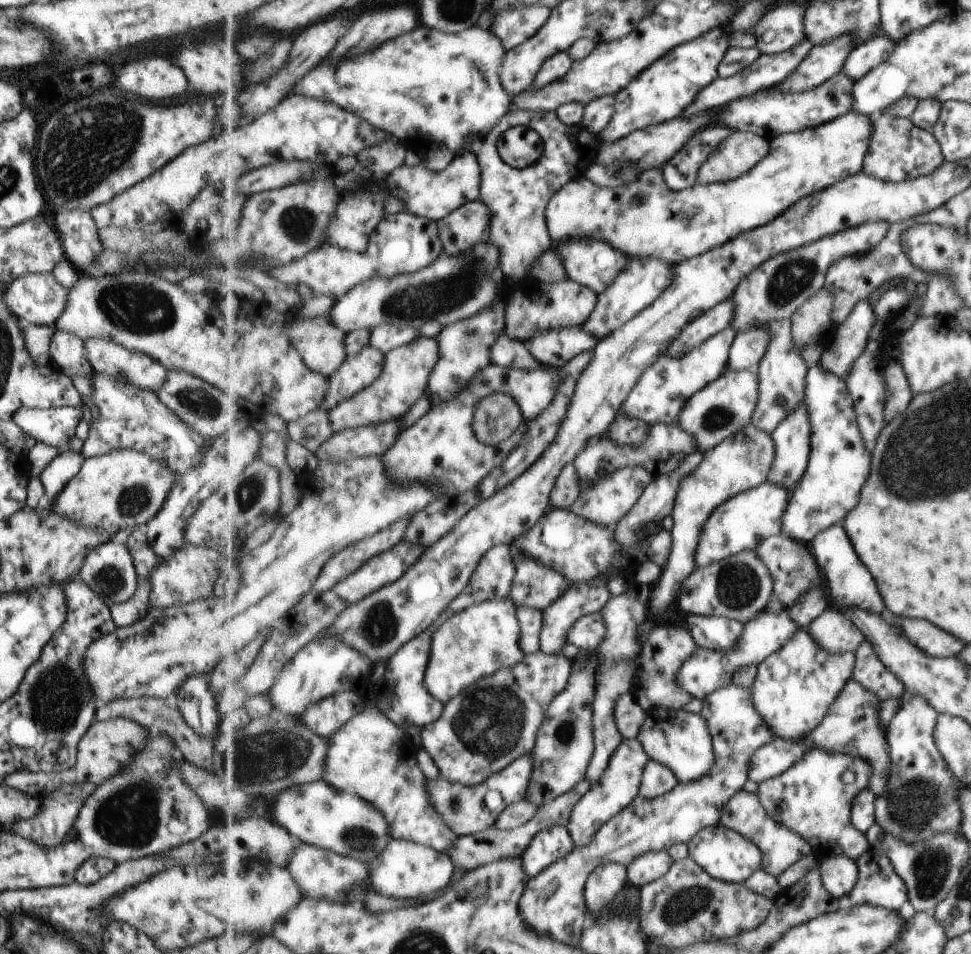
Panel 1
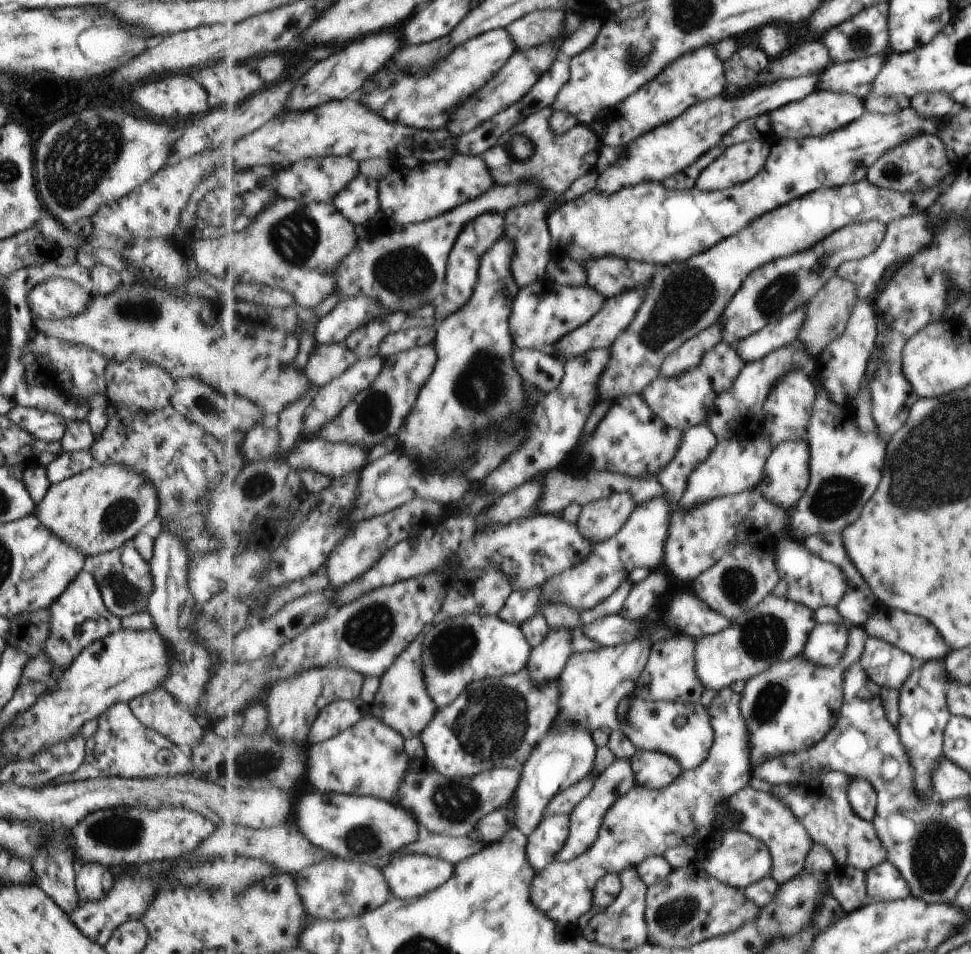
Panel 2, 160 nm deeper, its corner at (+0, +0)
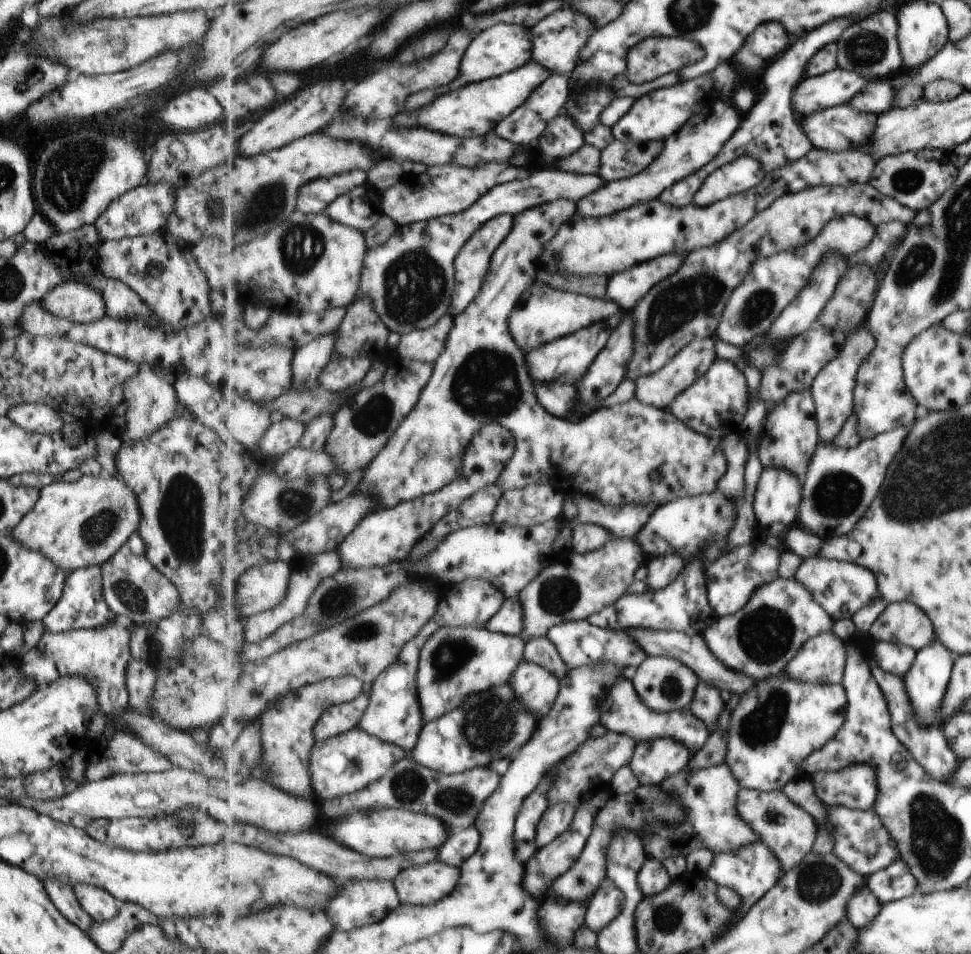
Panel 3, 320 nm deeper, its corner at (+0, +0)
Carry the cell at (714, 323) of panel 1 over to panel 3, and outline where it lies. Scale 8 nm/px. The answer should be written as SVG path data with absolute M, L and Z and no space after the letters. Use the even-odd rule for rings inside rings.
M713 338L696 339L684 350L681 350L661 371L651 376L641 376L636 382L635 397L637 400L641 400L641 402L645 402L645 404L650 406L668 410L669 406L673 404L673 400L681 392L685 392L689 386L693 386L695 380L699 379L699 376L705 375L715 360L717 360L715 340Z

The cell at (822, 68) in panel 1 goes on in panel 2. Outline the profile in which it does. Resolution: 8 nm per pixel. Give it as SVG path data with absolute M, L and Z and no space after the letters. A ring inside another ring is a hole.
M820 74L779 79L770 86L760 87L757 85L754 87L757 90L753 90L749 94L729 95L731 98L725 98L727 95L723 94L723 96L716 96L693 105L679 118L665 126L657 127L627 147L626 156L599 175L597 190L612 195L628 186L632 187L643 182L664 182L665 179L680 174L695 164L703 155L707 155L725 138L725 134L729 134L729 130L733 130L741 122L761 116L765 112L773 112L786 104L803 100L815 92L820 81Z

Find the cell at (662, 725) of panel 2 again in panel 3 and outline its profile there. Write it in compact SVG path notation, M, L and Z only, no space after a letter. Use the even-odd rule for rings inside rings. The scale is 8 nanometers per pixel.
M623 678L619 680L607 694L603 706L601 706L601 726L606 727L609 731L617 732L631 736L637 744L641 742L651 742L651 740L659 740L659 738L673 738L677 742L681 742L683 746L689 748L689 752L697 754L701 748L705 748L711 738L711 730L709 724L693 714L693 710L688 708L674 712L653 712L645 700L637 693L631 678Z

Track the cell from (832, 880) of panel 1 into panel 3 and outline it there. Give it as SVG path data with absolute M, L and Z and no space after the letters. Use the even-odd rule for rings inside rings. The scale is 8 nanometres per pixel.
M869 884L853 894L853 898L847 904L848 920L856 928L867 928L881 912L882 903L875 897L869 888Z

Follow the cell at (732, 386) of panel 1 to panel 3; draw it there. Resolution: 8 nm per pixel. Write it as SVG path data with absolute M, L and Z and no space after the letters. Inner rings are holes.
M818 322L801 337L793 339L781 354L779 364L773 364L765 372L760 372L761 383L755 393L755 397L766 404L776 404L785 400L789 394L799 392L799 390L810 390L819 372L839 356L840 348L847 342L848 334L841 330L829 330L821 326Z

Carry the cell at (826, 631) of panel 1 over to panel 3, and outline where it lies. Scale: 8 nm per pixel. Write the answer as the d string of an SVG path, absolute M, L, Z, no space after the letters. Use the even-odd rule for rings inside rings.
M823 632L801 648L786 668L787 676L803 682L842 684L846 670L849 642L833 632Z

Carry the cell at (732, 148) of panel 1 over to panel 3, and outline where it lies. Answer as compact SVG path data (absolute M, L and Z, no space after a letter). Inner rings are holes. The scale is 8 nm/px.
M751 156L737 158L733 164L719 168L709 176L709 180L705 180L705 184L701 186L701 192L697 192L695 196L695 204L711 206L729 196L755 188L757 184L763 182L763 178L765 178L765 172L761 162L757 162Z

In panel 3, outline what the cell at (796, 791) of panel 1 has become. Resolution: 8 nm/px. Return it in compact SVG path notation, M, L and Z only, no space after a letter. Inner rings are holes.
M829 806L827 812L827 828L835 832L834 853L855 872L869 878L899 858L895 841L875 810L857 811L845 806Z

